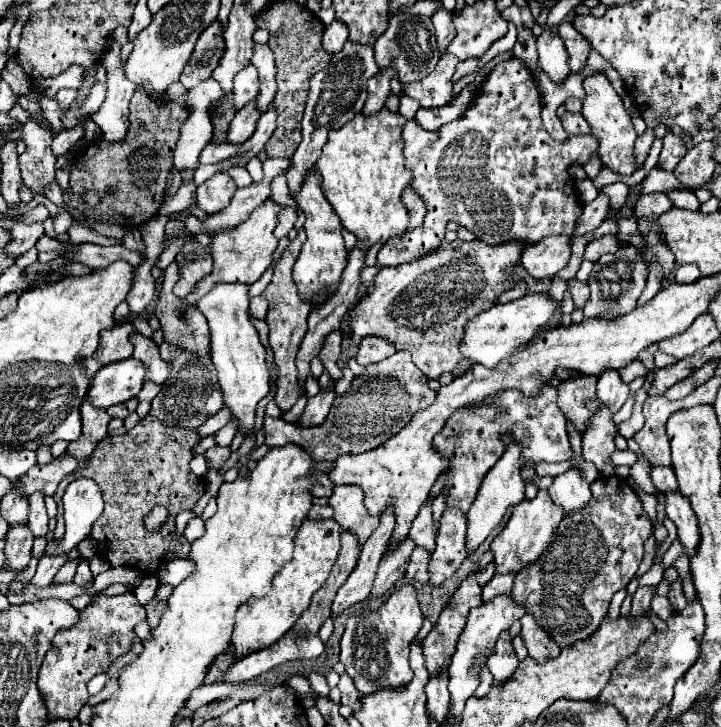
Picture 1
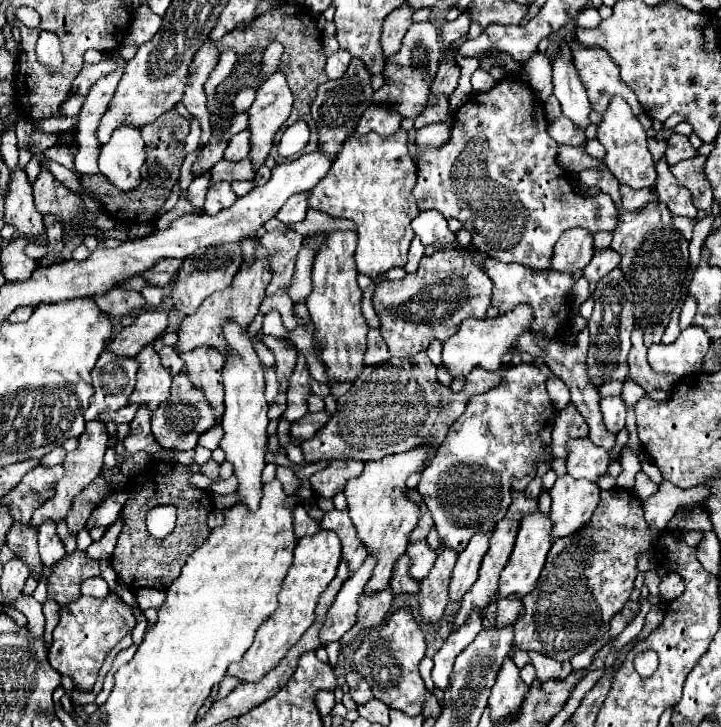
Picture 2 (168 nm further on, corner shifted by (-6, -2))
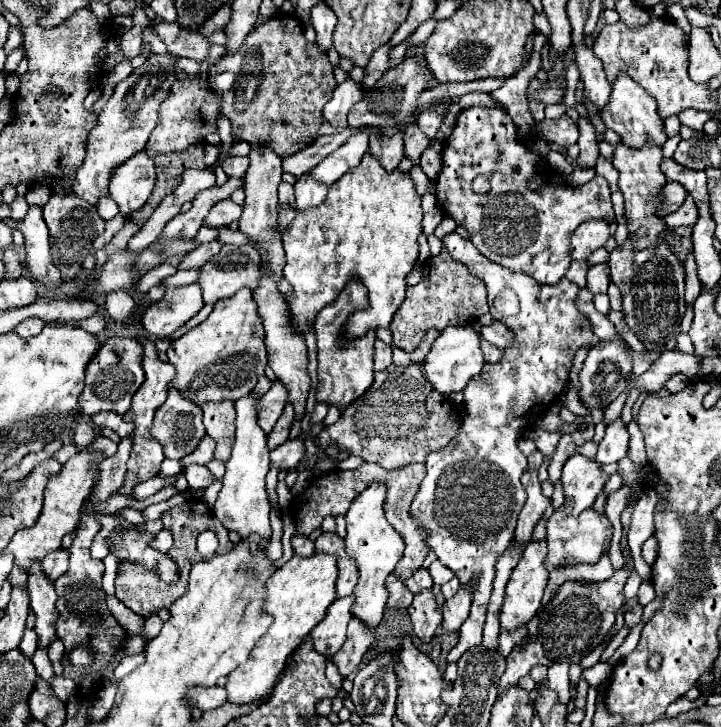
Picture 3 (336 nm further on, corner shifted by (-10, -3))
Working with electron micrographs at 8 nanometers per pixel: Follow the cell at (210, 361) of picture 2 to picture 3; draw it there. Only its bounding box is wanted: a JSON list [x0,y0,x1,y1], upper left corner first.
[204,402,236,462]

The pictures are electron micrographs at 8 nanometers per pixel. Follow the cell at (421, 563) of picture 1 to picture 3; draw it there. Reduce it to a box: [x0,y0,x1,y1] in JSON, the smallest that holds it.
[386,574,414,610]

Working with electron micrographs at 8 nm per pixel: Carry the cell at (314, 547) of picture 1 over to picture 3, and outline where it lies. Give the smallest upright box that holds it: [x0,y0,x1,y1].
[226,554,336,706]

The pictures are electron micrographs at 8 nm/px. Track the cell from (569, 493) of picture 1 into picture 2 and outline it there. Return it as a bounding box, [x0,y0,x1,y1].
[550,475,600,539]

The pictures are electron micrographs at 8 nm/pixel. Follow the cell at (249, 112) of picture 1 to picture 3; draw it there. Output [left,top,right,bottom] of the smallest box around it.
[222,158,248,178]

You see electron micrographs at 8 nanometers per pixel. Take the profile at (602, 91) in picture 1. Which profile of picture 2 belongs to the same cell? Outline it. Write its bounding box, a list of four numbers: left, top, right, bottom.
[596,95,656,189]

